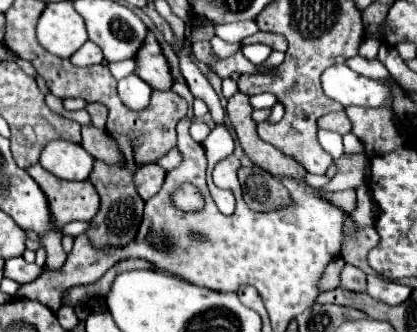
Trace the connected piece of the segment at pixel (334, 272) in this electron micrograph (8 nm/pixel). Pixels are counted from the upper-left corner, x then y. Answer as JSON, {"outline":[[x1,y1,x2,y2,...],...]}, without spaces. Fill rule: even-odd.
{"outline":[[336,258,332,260,332,264,328,264,328,272,324,272,324,280,320,280,320,290,330,290,340,286,340,272,344,268,344,260]]}

